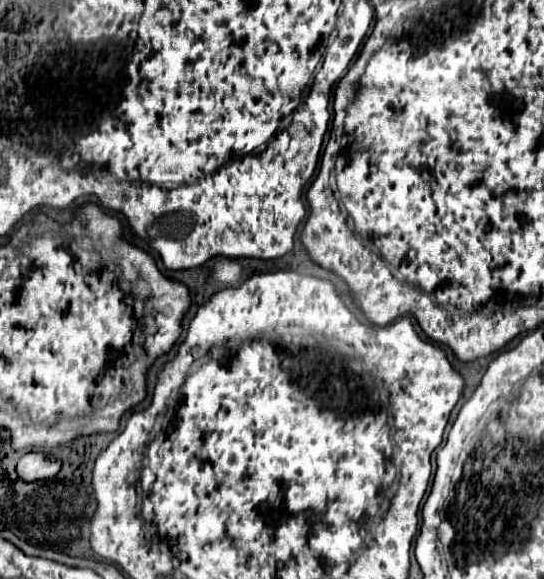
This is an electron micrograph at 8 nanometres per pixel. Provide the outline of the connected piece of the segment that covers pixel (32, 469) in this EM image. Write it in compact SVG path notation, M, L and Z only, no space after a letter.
M29 452L17 462L17 476L23 482L35 482L35 480L45 480L51 478L59 472L61 462L51 462L45 454L41 452Z

